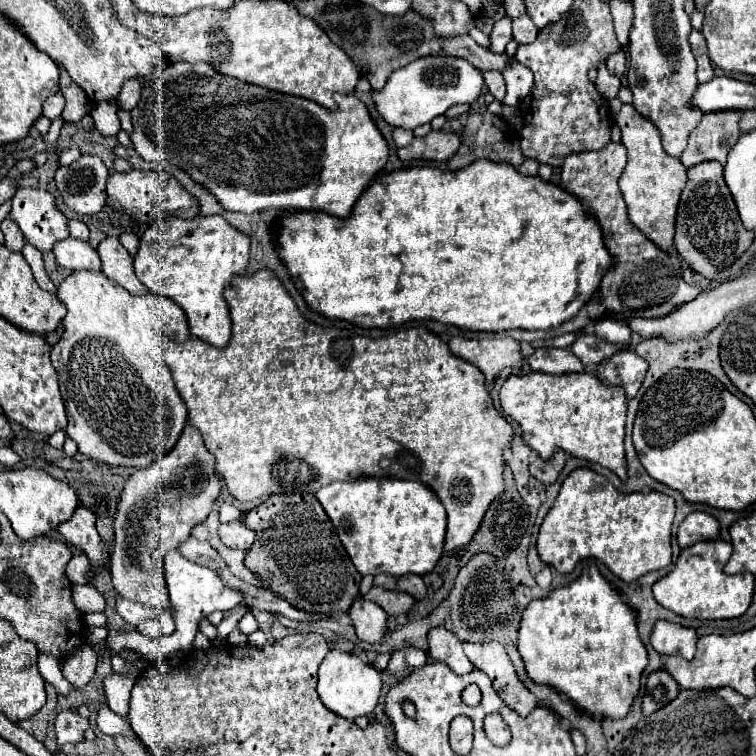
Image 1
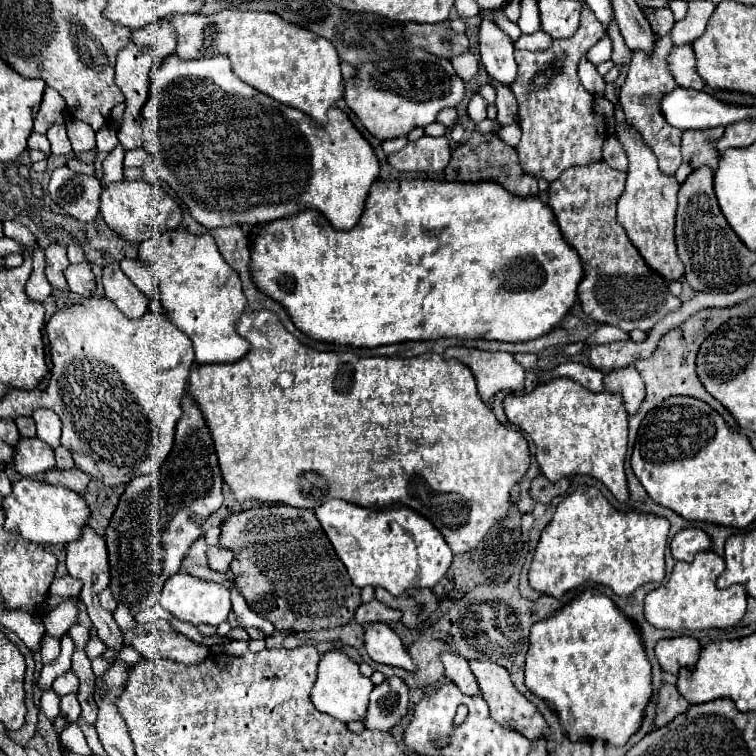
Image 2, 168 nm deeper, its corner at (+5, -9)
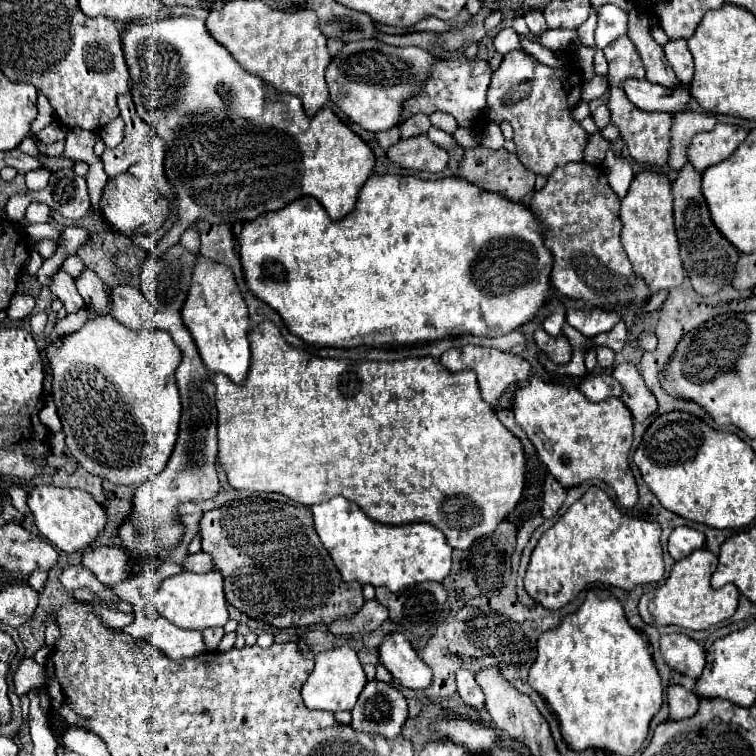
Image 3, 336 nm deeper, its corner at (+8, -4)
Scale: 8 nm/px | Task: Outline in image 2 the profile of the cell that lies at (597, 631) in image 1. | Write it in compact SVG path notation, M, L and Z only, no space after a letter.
M591 588L575 596L555 616L541 620L531 628L531 648L525 662L525 686L553 706L569 740L577 742L599 738L613 746L625 746L641 728L645 708L653 696L651 664L645 656L639 632L609 596Z

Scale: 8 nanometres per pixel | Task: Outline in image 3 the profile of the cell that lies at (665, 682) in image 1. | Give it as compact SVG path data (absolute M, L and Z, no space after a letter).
M670 685L666 689L666 697L668 697L668 715L670 719L686 719L692 717L698 711L698 697L684 689L682 685Z

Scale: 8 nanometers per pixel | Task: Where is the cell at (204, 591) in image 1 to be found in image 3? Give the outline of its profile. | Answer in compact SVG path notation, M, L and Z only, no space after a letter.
M180 571L178 575L166 577L154 599L152 605L158 609L158 613L166 619L170 619L174 625L180 625L184 629L206 629L206 627L222 627L228 621L228 603L224 597L222 577L218 571L210 571L204 575L192 573L192 571Z

